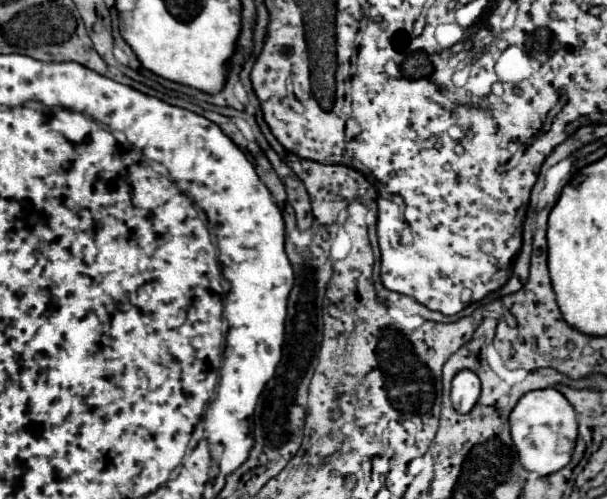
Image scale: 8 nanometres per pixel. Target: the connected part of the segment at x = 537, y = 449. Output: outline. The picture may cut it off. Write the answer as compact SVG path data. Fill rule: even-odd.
M539 389L525 393L511 411L509 423L521 465L527 471L545 477L563 469L569 463L577 441L577 417L571 403L557 389Z

